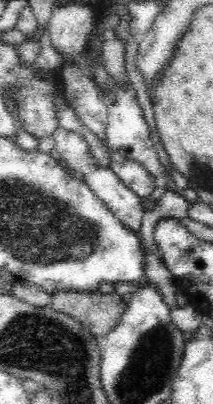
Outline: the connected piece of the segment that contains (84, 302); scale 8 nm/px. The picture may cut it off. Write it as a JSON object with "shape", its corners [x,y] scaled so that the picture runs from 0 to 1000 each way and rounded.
{"shape":[[[286,718],[249,728],[249,762],[268,772],[333,777],[380,797],[437,832],[493,832],[559,802],[596,752],[559,723],[474,728],[474,723],[362,723]]]}

